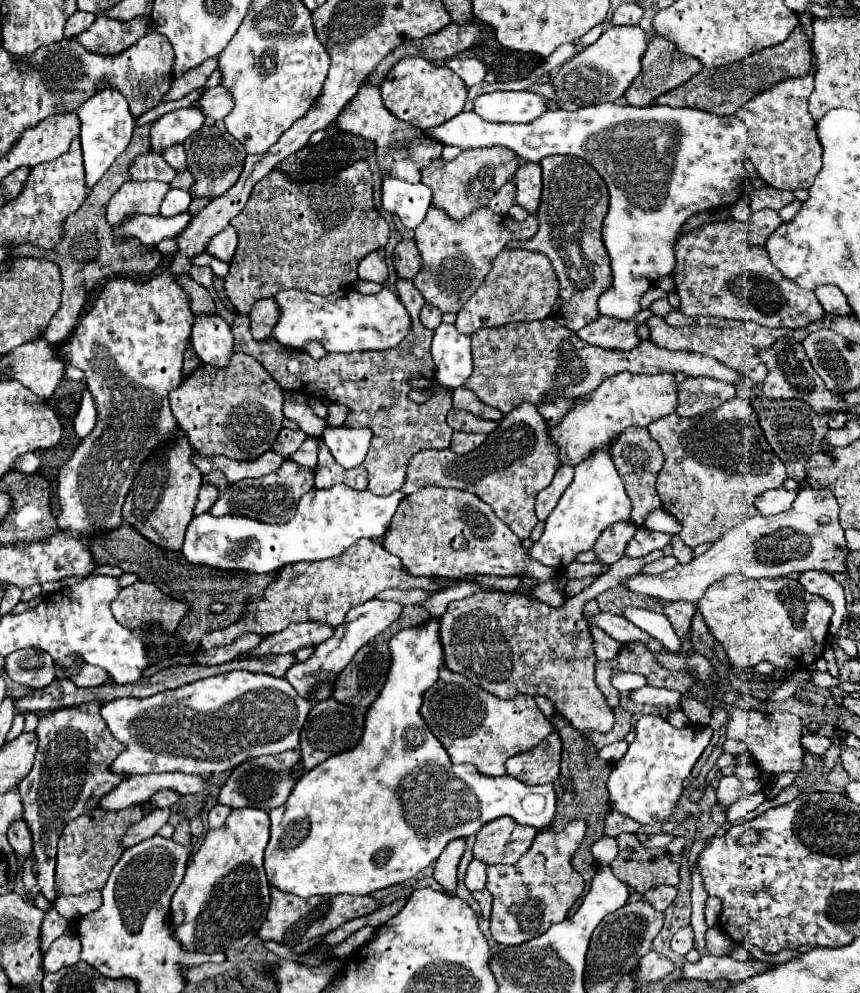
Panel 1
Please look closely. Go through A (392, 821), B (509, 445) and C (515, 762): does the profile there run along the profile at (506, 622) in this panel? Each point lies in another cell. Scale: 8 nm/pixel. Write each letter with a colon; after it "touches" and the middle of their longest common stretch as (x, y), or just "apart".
A: touches (441, 642)
B: apart
C: apart

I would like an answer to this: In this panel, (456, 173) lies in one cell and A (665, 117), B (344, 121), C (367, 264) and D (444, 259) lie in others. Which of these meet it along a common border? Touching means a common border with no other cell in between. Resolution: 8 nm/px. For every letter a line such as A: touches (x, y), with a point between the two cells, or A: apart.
A: touches (496, 145)
B: touches (427, 166)
C: apart
D: touches (456, 218)

